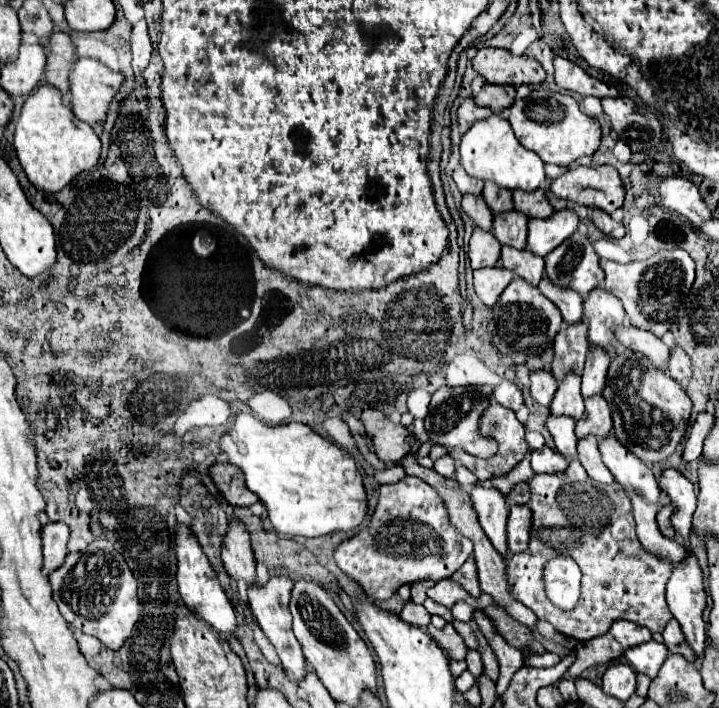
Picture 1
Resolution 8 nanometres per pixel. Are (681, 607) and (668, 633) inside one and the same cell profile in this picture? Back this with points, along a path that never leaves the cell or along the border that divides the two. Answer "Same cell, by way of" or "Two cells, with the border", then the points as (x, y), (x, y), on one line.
Two cells, with the border (673, 618), (676, 618), (676, 621), (680, 624), (681, 632), (684, 634), (689, 648), (692, 649), (693, 656), (695, 656), (695, 662)

